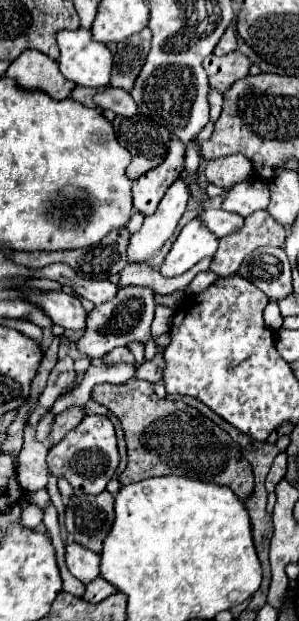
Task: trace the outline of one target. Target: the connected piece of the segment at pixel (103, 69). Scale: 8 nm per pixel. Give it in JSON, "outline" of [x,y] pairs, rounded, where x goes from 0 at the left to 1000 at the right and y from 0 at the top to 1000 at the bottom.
{"outline":[[[207,47],[187,56],[201,76],[201,118],[288,140],[355,140],[368,134],[375,85],[355,72],[308,66],[294,47]]]}

